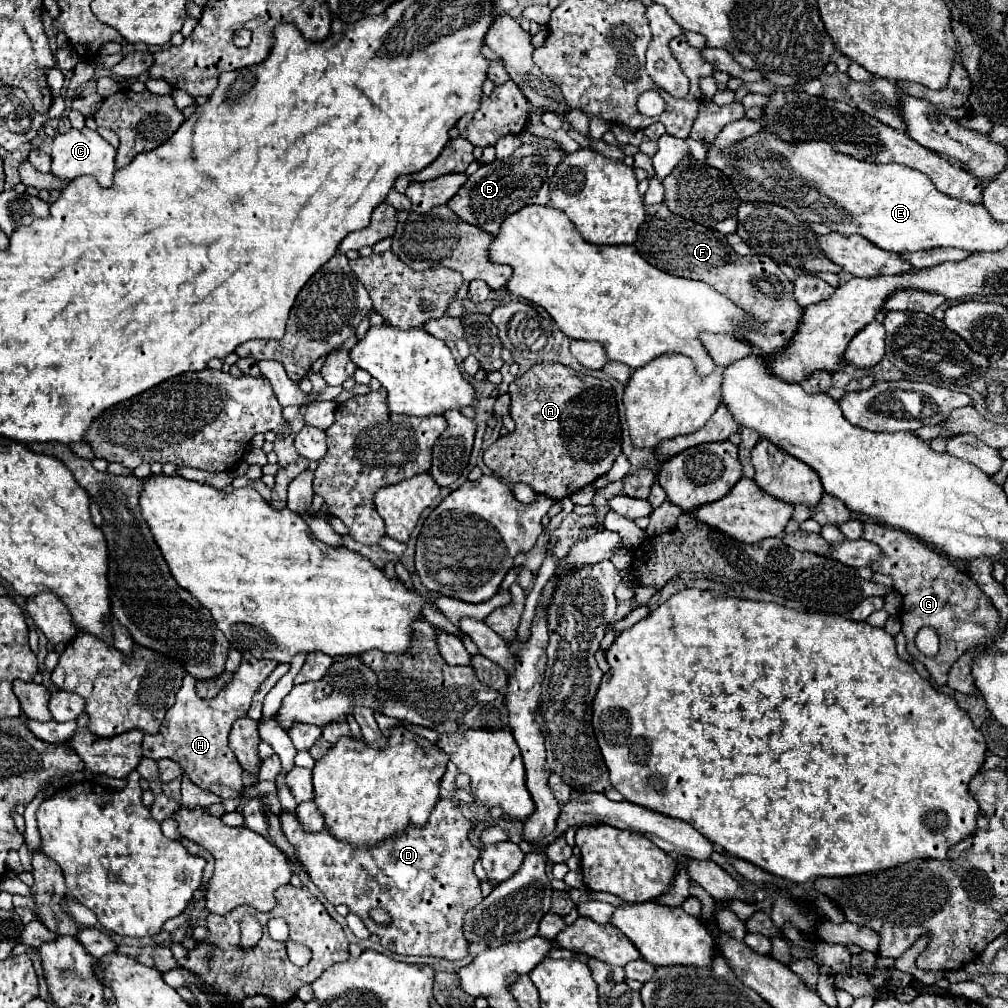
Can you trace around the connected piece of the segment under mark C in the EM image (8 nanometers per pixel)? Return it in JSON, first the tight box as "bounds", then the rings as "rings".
{"bounds":[51,127,115,187],"rings":[[[87,127],[83,129],[69,129],[65,133],[59,133],[53,139],[53,151],[51,151],[53,167],[51,173],[57,177],[81,177],[81,175],[93,175],[99,185],[109,187],[113,183],[113,173],[115,173],[115,149],[97,133]]]}

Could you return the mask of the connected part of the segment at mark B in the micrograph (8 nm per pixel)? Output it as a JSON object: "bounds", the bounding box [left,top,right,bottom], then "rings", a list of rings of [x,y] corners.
{"bounds":[449,143,563,233],"rings":[[[523,143],[513,157],[509,159],[495,159],[489,165],[481,165],[463,185],[463,189],[459,189],[459,193],[449,201],[451,209],[455,209],[455,213],[475,225],[481,227],[487,233],[497,233],[503,219],[511,213],[515,213],[517,209],[529,205],[529,203],[541,203],[547,205],[549,203],[549,183],[551,177],[555,175],[555,169],[561,161],[563,153],[561,147],[557,145],[545,145],[545,143]]]}

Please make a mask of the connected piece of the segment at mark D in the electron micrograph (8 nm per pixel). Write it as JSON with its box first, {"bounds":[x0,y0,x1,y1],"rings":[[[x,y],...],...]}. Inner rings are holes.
{"bounds":[279,799,481,961],"rings":[[[439,799],[429,815],[429,821],[425,825],[409,825],[405,831],[399,831],[391,835],[389,839],[379,841],[373,847],[367,845],[349,845],[347,841],[335,839],[329,829],[321,829],[319,833],[305,831],[295,815],[281,809],[279,813],[283,833],[293,843],[293,847],[299,853],[299,859],[303,867],[307,869],[311,881],[319,887],[319,891],[327,897],[331,905],[347,905],[351,913],[363,919],[369,933],[379,935],[381,945],[397,955],[429,955],[439,959],[457,961],[467,957],[469,943],[463,935],[463,917],[469,909],[473,909],[477,903],[481,903],[481,889],[479,881],[475,881],[473,865],[481,857],[481,849],[475,847],[469,839],[469,833],[473,829],[473,823],[463,817],[459,805],[453,799]],[[373,907],[385,909],[393,923],[391,925],[377,925],[369,917],[369,911]]]}

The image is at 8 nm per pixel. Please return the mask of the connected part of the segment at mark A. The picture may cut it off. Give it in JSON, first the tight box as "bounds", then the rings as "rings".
{"bounds":[483,361,621,499],"rings":[[[547,361],[533,365],[525,375],[517,377],[509,385],[509,395],[515,431],[503,439],[497,439],[483,453],[485,465],[503,481],[511,485],[525,483],[535,493],[547,495],[551,499],[565,499],[577,493],[581,487],[591,485],[595,479],[603,477],[621,455],[619,411],[615,391],[609,381],[591,375],[579,375],[561,363]]]}

